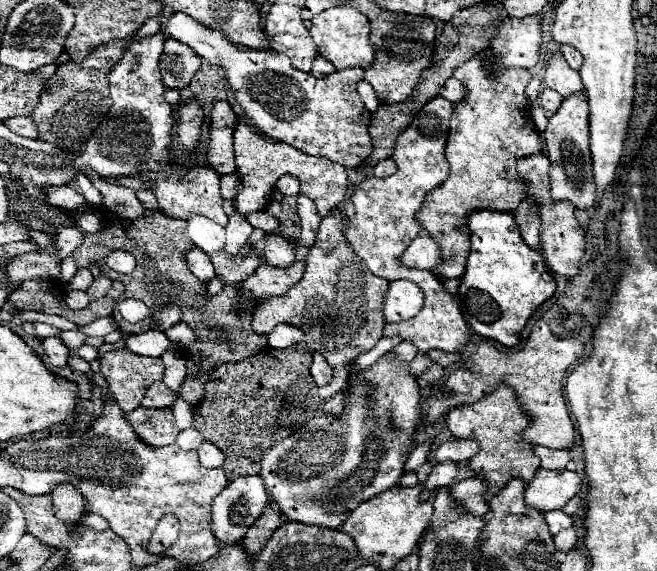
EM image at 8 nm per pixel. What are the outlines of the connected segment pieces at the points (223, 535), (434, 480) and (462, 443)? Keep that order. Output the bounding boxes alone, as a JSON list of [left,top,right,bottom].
[[212,476,268,544],[424,464,458,494],[434,440,478,464]]

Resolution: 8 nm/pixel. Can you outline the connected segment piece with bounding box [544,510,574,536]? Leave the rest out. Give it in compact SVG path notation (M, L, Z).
M562 510L548 512L548 514L544 514L544 518L546 518L548 526L550 526L552 536L556 536L562 528L570 528L570 526L572 526L572 522L574 522L574 518L572 518L572 516L568 516L568 514L564 514Z

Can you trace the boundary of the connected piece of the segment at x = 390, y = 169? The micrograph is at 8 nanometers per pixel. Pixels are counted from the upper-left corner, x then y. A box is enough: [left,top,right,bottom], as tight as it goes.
[374,158,398,178]

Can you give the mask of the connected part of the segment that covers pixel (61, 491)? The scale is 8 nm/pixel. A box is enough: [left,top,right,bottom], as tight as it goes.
[52,484,84,526]

